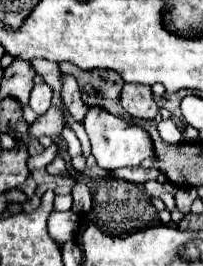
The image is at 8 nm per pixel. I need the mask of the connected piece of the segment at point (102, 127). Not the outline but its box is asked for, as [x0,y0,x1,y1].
[83,107,153,171]

